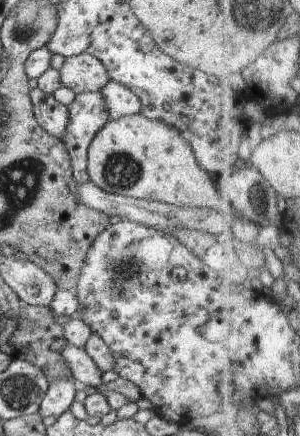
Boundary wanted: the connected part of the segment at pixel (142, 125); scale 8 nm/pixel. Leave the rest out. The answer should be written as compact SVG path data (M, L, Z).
M140 112L105 123L105 126L97 132L88 146L86 167L91 182L105 192L137 199L165 198L165 201L171 200L171 196L173 196L173 202L177 202L177 205L179 205L179 200L181 202L195 200L195 208L208 209L225 222L232 220L234 206L228 207L226 200L220 197L215 177L201 168L190 142L184 138L180 130L163 121L147 118Z

